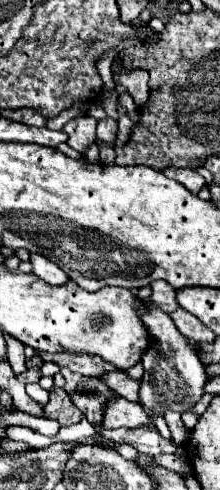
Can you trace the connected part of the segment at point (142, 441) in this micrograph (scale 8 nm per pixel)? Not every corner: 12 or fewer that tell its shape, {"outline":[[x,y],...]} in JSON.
{"outline":[[155,426],[101,430],[115,444],[131,444],[149,456],[175,454],[177,446],[163,440]]}

